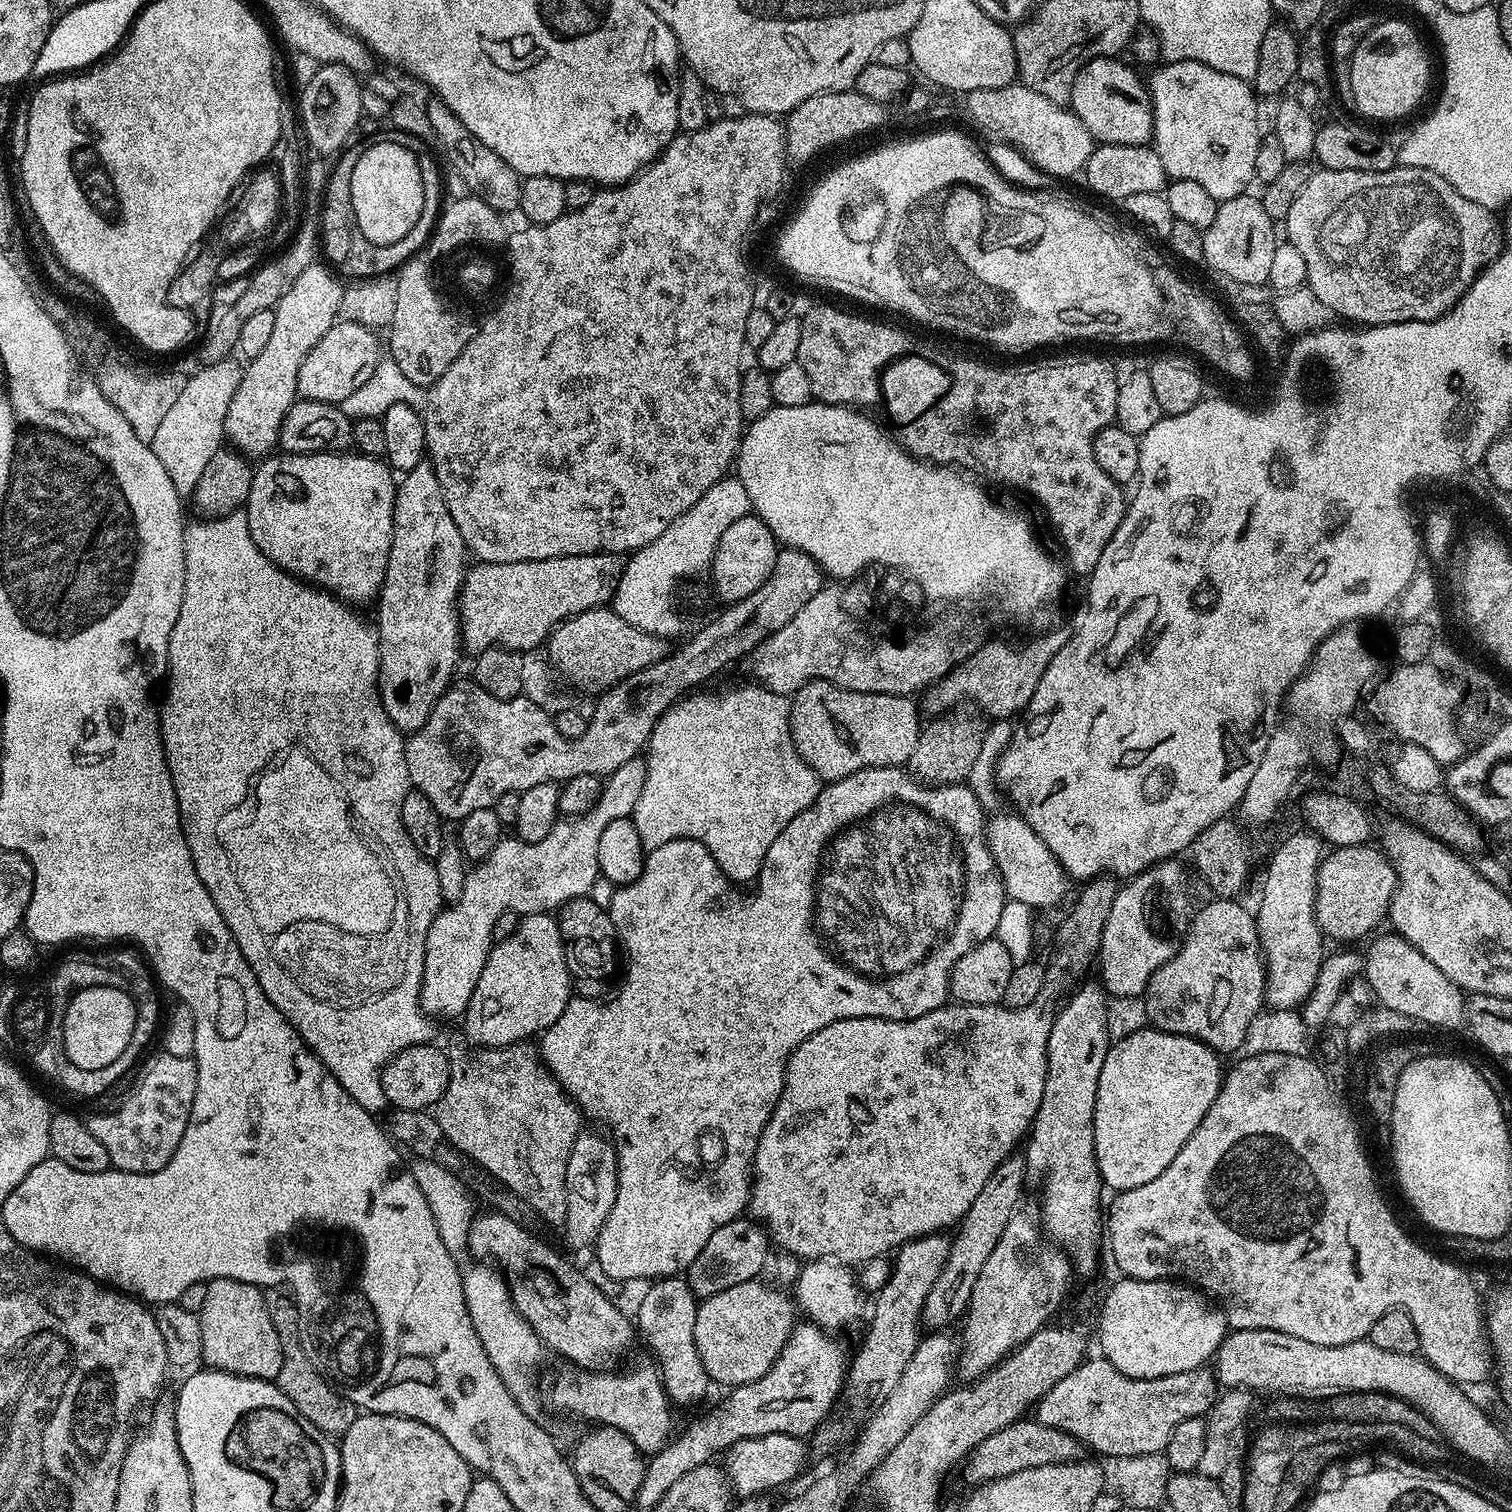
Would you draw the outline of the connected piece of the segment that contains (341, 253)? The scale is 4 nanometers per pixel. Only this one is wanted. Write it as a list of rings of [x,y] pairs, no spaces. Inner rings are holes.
[[[405,135],[402,142],[411,152],[415,152],[418,170],[422,174],[424,183],[422,214],[418,218],[418,222],[414,222],[414,230],[410,230],[410,234],[406,234],[406,238],[393,244],[371,244],[366,238],[366,234],[362,234],[362,230],[358,226],[358,218],[354,214],[352,204],[323,204],[319,217],[319,251],[322,256],[325,256],[323,259],[341,277],[352,276],[348,278],[358,281],[371,276],[386,276],[395,273],[406,261],[411,260],[427,245],[432,235],[432,230],[442,211],[442,199],[440,200],[442,174],[440,176],[440,168],[436,165],[435,158],[428,153],[429,145],[425,141],[414,135]]]

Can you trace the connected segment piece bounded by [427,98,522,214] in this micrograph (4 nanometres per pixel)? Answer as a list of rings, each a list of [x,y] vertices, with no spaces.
[[[435,98],[429,99],[427,103],[433,134],[438,143],[440,142],[444,147],[445,158],[452,163],[451,171],[460,175],[469,193],[477,196],[482,202],[486,202],[486,206],[490,206],[501,214],[515,213],[520,207],[522,179],[520,173],[515,172],[506,162],[502,162],[502,158],[498,158],[498,154],[494,154],[490,146],[478,142],[478,138],[470,134],[466,126],[462,126],[462,122],[450,110],[450,106],[446,106],[441,100]]]

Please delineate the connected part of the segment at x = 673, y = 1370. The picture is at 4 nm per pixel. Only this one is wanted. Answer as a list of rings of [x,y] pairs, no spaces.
[[[679,1275],[651,1281],[645,1288],[648,1289],[636,1308],[636,1316],[634,1315],[639,1335],[640,1332],[644,1335],[649,1350],[656,1355],[655,1363],[658,1365],[660,1379],[664,1382],[669,1401],[676,1406],[696,1404],[707,1394],[708,1386],[710,1387],[710,1379],[694,1340],[698,1298],[690,1290],[687,1279]]]

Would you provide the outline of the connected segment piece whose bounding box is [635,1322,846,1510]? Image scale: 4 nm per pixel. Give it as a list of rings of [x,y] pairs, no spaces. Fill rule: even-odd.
[[[803,1322],[804,1324],[797,1323],[793,1327],[792,1332],[789,1334],[789,1338],[784,1346],[781,1348],[781,1352],[778,1354],[773,1366],[766,1374],[763,1374],[762,1377],[758,1378],[756,1381],[752,1381],[749,1384],[742,1384],[731,1389],[728,1397],[717,1406],[713,1412],[708,1412],[705,1416],[700,1416],[680,1437],[677,1435],[675,1438],[669,1439],[668,1443],[660,1449],[659,1452],[655,1453],[645,1463],[644,1466],[644,1477],[640,1483],[640,1489],[636,1491],[636,1503],[635,1507],[639,1508],[648,1508],[648,1510],[655,1509],[656,1503],[662,1498],[662,1494],[666,1494],[666,1490],[670,1490],[670,1486],[674,1482],[678,1482],[678,1478],[682,1478],[682,1474],[686,1474],[686,1470],[694,1470],[694,1466],[702,1466],[703,1464],[709,1463],[713,1459],[712,1455],[715,1452],[723,1453],[725,1450],[732,1447],[737,1440],[750,1440],[757,1436],[765,1436],[766,1434],[790,1434],[791,1436],[799,1436],[801,1438],[808,1438],[815,1433],[816,1429],[820,1427],[821,1424],[825,1423],[829,1419],[828,1411],[832,1408],[832,1403],[837,1403],[838,1395],[842,1390],[842,1379],[846,1374],[846,1356],[844,1360],[844,1352],[840,1349],[840,1344],[836,1340],[831,1340],[829,1333],[825,1329],[820,1328],[818,1325],[811,1322]]]

